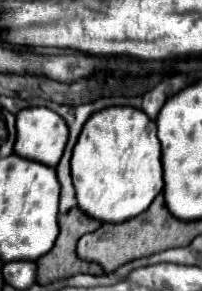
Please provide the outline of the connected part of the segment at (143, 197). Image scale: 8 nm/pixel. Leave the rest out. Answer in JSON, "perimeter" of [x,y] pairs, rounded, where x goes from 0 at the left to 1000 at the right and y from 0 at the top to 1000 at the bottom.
{"perimeter":[[[530,368],[490,388],[460,388],[411,430],[391,485],[361,512],[351,601],[381,656],[391,718],[411,718],[431,739],[520,766],[609,766],[678,746],[757,698],[757,684],[807,649],[797,485],[777,478],[767,416],[668,368]]]}

